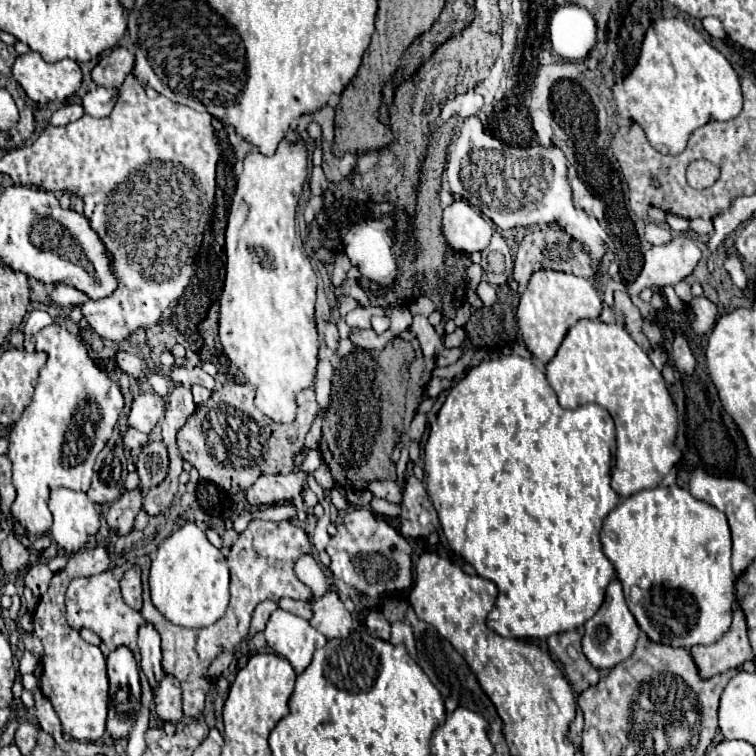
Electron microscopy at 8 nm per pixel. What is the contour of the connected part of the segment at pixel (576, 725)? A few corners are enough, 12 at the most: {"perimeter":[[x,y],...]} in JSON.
{"perimeter":[[578,707],[576,719],[570,725],[568,739],[580,749],[584,717]]}

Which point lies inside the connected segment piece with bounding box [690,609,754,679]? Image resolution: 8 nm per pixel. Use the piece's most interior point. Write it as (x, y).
(733, 649)

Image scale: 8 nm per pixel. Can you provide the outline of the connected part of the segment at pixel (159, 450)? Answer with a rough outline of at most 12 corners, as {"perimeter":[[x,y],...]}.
{"perimeter":[[162,441],[148,443],[136,469],[142,491],[168,475],[168,451]]}

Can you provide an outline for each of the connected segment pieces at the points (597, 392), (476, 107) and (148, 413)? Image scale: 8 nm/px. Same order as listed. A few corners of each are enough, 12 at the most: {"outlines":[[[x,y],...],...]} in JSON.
{"outlines":[[[580,319],[548,361],[564,409],[616,423],[611,486],[682,458],[662,373],[622,325]],[[474,91],[456,95],[442,107],[442,119],[462,119],[482,109],[482,97]],[[150,391],[134,397],[128,427],[150,433],[164,399]]]}

